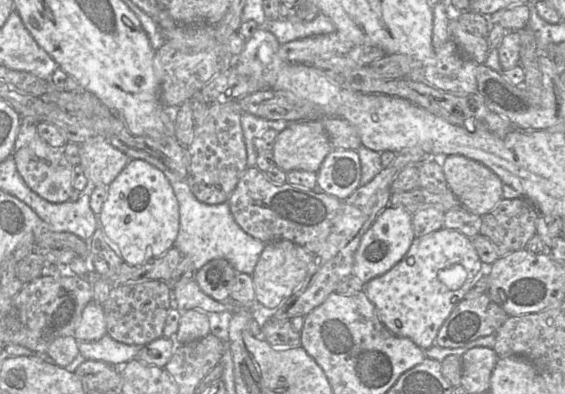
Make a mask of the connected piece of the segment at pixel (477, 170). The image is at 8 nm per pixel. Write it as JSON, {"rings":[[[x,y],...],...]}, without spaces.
{"rings":[[[462,155],[441,158],[449,188],[471,213],[483,216],[503,199],[503,182],[487,166]]]}

